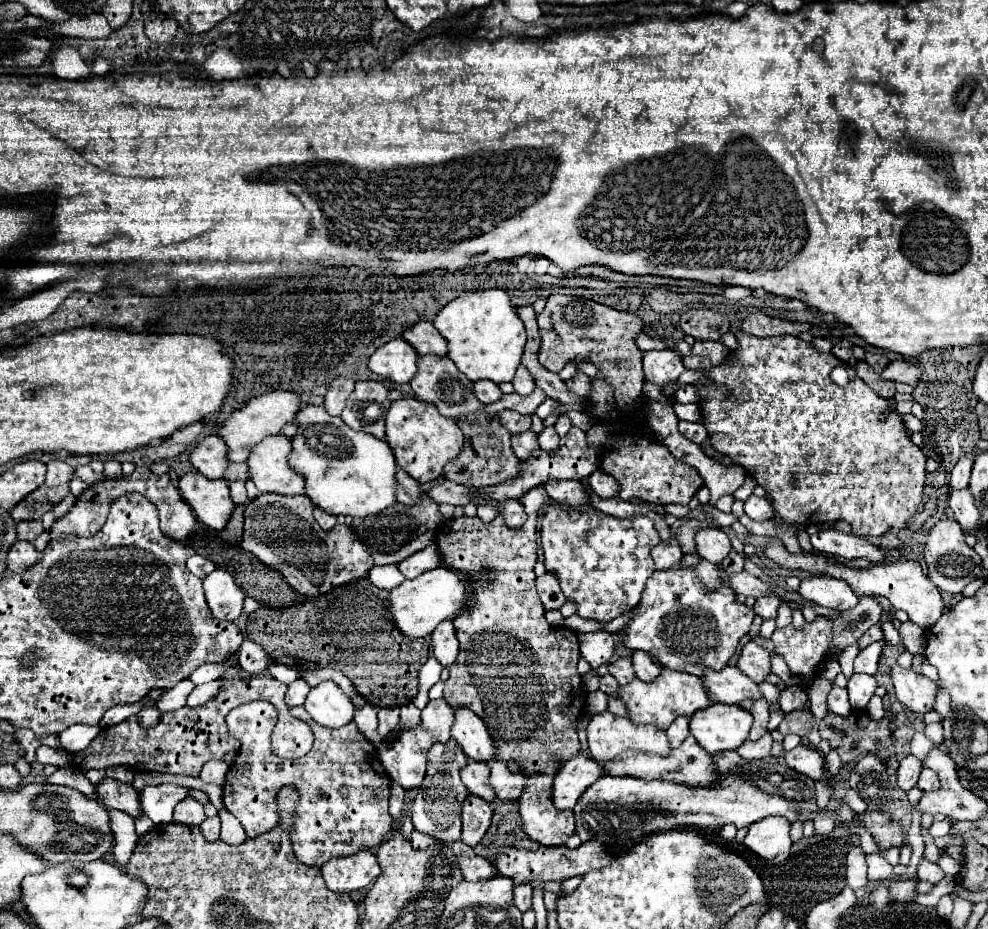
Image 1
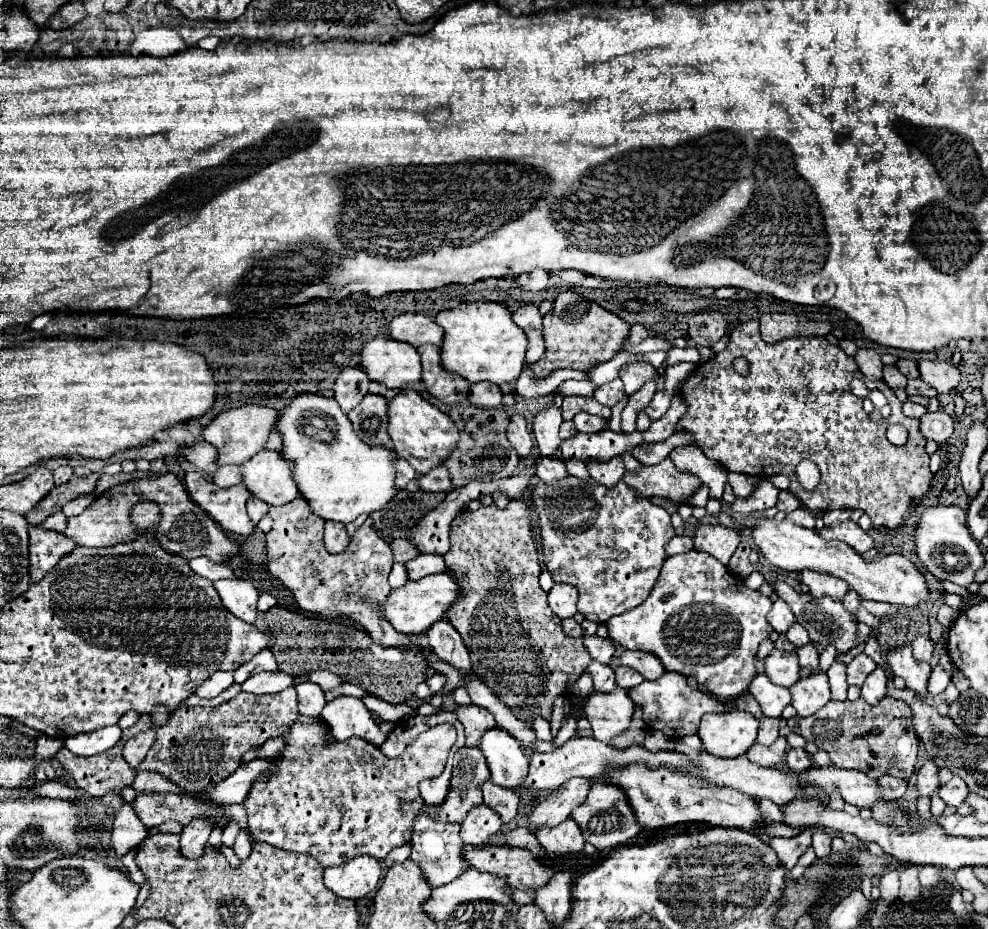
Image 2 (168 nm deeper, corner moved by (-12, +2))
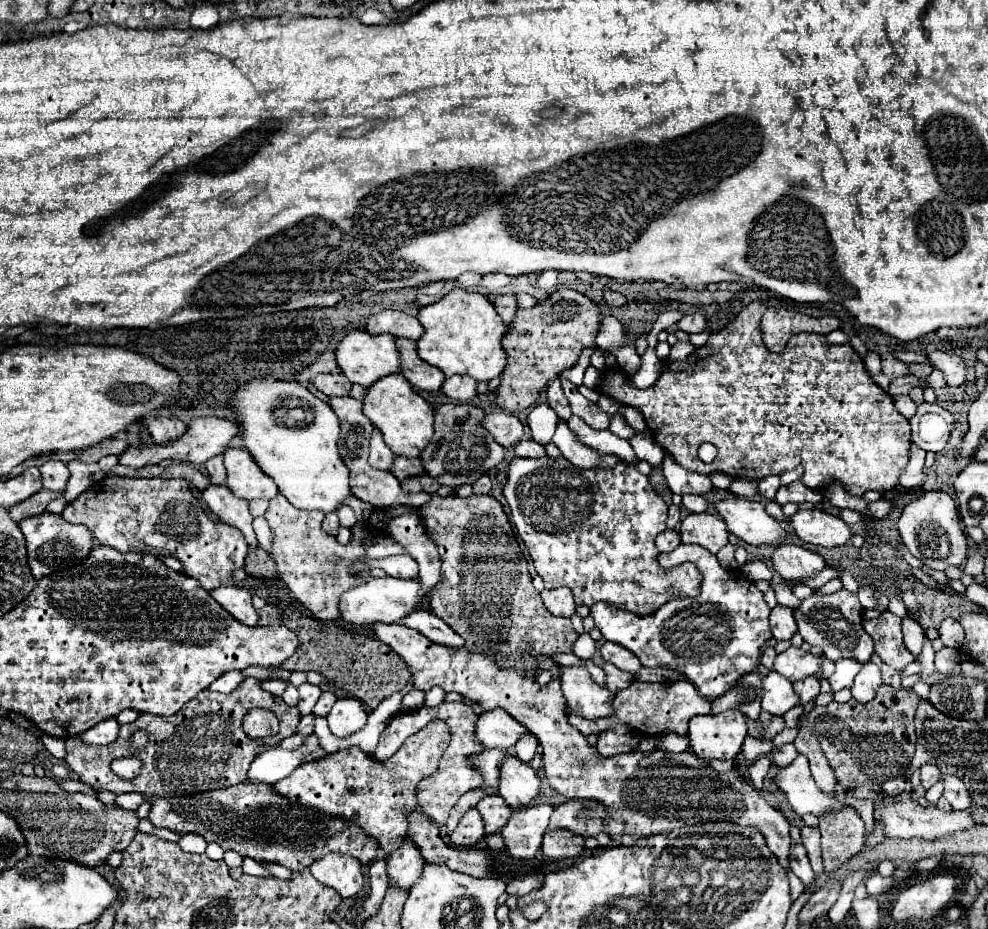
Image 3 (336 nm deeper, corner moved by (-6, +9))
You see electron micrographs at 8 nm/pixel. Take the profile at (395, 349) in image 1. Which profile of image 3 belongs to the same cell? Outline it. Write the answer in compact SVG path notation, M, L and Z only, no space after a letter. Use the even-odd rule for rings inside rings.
M354 330L350 334L346 334L338 344L336 344L336 364L342 370L342 374L346 374L346 378L350 378L352 384L360 384L360 386L370 386L372 382L376 382L382 376L388 374L396 374L400 372L400 354L394 346L394 338L390 334L382 334L382 336L370 336L364 330Z

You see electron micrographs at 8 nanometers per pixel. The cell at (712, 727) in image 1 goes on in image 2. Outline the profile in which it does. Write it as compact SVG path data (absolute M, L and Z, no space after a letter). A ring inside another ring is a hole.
M748 711L708 713L702 717L698 735L708 753L716 757L740 757L758 735L758 719Z

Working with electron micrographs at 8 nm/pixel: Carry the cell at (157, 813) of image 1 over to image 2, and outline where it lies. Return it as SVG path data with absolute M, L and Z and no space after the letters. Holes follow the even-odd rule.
M254 759L250 763L240 765L232 775L228 775L224 781L218 781L210 785L208 789L202 789L196 797L202 801L208 801L212 805L226 805L226 803L242 803L252 787L252 783L262 775L270 771L270 759Z

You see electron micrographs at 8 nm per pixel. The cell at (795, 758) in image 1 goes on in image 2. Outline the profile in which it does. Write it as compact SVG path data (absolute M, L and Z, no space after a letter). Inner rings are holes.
M790 749L788 751L788 757L786 757L786 763L788 763L788 767L792 771L802 773L804 769L810 769L812 767L812 757L804 749Z

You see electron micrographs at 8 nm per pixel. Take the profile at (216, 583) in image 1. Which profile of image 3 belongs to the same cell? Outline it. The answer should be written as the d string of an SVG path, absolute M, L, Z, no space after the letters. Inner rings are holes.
M220 586L212 592L212 598L230 612L238 622L246 626L256 626L258 612L252 606L252 594L246 588L238 586Z

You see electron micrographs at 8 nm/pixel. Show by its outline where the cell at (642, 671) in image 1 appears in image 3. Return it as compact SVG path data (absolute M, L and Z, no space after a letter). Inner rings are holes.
M604 642L600 648L600 654L602 654L604 662L610 662L610 664L614 664L620 670L626 670L630 674L636 674L642 668L640 660L630 650L626 650L624 646L618 646L618 644Z

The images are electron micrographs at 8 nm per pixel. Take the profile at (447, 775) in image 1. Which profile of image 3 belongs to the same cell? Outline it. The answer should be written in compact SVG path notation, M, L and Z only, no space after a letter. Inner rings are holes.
M492 748L492 750L486 750L486 752L478 754L478 758L474 758L474 766L480 768L480 772L484 776L484 786L498 784L502 758L508 758L508 756L514 756L514 748L510 748L510 750Z

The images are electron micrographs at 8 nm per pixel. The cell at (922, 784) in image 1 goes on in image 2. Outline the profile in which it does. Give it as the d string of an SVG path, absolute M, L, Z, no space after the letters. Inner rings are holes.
M954 775L946 785L940 785L940 787L936 789L936 793L938 793L938 797L940 797L946 805L958 807L958 805L962 805L962 801L964 801L964 797L966 797L966 793L968 793L968 787L966 787L966 783L964 783L958 775Z

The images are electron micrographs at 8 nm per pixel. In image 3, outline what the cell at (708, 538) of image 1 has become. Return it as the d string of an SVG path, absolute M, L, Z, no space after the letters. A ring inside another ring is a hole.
M702 512L702 514L688 514L680 524L680 536L684 544L698 544L712 554L716 554L722 546L728 544L728 530L722 518Z

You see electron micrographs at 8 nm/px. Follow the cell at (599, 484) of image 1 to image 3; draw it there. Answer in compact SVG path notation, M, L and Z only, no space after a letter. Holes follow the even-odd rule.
M558 420L556 434L554 434L552 442L558 446L560 454L578 468L596 468L596 466L614 466L614 464L618 464L616 456L600 456L592 448L584 446L574 436L574 432L566 426L564 420Z

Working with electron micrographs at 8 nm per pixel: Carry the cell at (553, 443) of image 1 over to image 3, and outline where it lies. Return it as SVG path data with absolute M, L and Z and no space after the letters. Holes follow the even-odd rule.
M572 416L568 420L570 430L578 436L580 442L584 442L588 448L596 450L598 454L606 454L606 456L616 456L620 462L624 464L636 464L638 456L634 454L632 446L628 440L622 440L618 436L614 436L610 430L594 430L590 428L582 418Z

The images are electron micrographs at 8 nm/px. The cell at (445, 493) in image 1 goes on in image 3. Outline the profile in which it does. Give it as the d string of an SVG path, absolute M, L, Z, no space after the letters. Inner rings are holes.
M394 456L394 466L390 470L396 478L406 480L412 476L418 476L424 472L422 468L422 460L420 458L402 458L402 456Z

